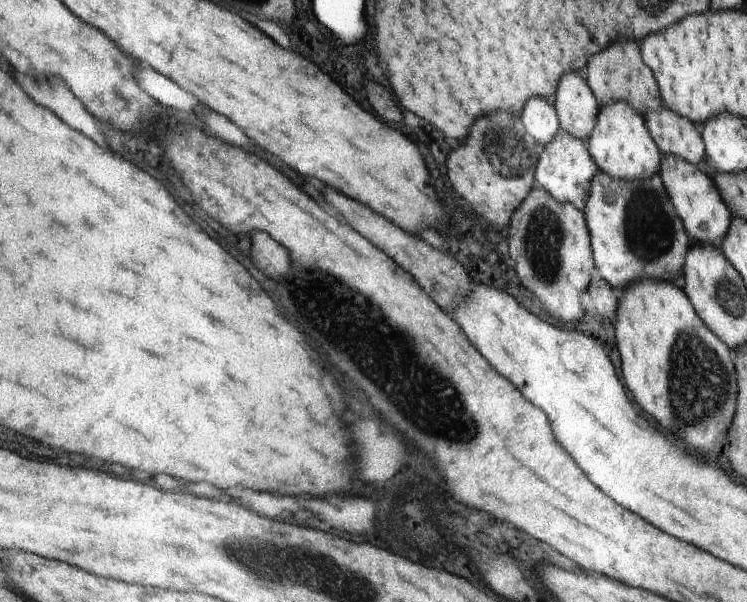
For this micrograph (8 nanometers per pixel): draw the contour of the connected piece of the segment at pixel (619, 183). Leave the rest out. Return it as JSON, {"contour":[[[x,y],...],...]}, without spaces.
{"contour":[[[598,170],[597,176],[593,180],[589,202],[583,212],[592,235],[594,264],[598,274],[606,279],[610,286],[622,288],[630,282],[634,284],[634,280],[638,282],[639,278],[640,280],[660,278],[681,284],[681,272],[688,252],[688,233],[681,218],[677,215],[668,190],[659,175],[650,180],[616,180]]]}

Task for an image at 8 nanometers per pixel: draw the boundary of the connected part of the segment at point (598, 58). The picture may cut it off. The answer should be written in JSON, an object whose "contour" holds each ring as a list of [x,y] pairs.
{"contour":[[[620,40],[618,44],[592,56],[586,67],[586,80],[589,88],[596,94],[600,106],[608,107],[609,104],[626,102],[643,117],[658,112],[662,106],[661,92],[652,74],[641,57],[640,44],[634,40]]]}

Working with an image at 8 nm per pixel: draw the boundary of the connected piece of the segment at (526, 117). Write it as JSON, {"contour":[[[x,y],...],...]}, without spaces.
{"contour":[[[534,98],[526,104],[526,112],[522,112],[522,122],[526,124],[526,132],[530,138],[542,148],[553,142],[561,126],[550,99]]]}

